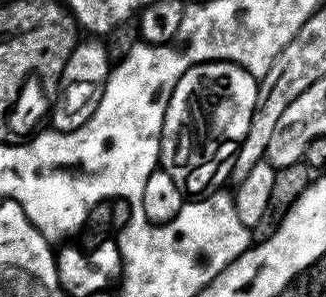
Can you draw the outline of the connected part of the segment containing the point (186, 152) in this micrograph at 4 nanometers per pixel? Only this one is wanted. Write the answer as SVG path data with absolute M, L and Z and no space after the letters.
M230 61L209 62L207 65L195 66L177 84L164 123L160 149L161 169L162 172L170 175L173 183L177 183L178 189L186 198L201 200L216 193L225 185L223 183L225 179L228 180L232 162L223 159L233 151L227 145L228 143L240 144L246 137L246 130L251 126L250 117L259 105L259 87L258 78Z

